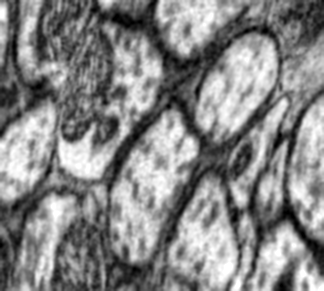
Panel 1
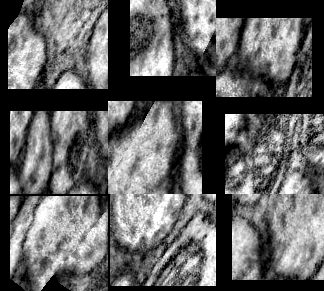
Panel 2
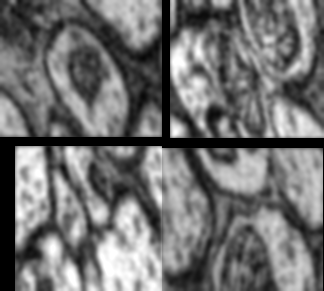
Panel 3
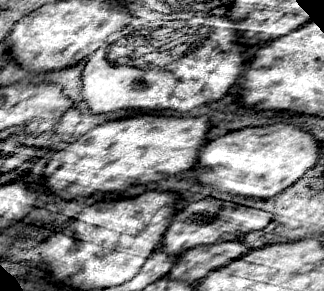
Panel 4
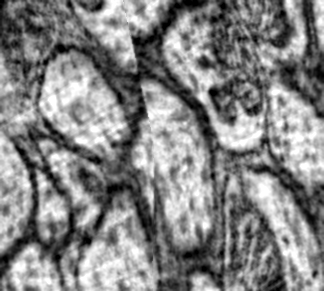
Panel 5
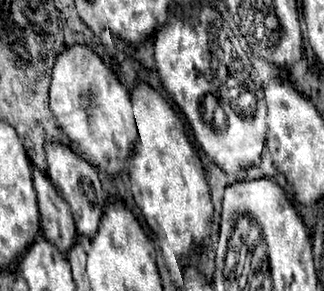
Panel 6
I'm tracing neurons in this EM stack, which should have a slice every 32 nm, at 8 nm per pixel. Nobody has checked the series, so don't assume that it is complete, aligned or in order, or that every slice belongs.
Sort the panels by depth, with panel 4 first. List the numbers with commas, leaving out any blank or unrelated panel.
4, 1, 5, 6, 2, 3

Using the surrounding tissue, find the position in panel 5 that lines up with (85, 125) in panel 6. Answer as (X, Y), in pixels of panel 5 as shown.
(76, 126)

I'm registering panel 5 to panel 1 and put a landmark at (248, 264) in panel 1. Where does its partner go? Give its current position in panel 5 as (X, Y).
(68, 279)

